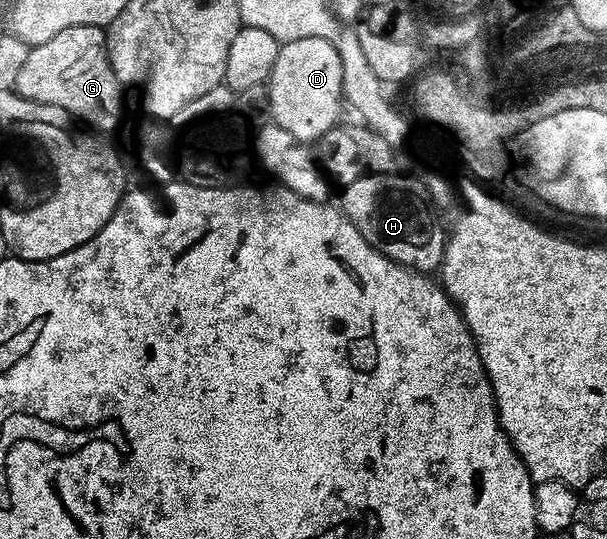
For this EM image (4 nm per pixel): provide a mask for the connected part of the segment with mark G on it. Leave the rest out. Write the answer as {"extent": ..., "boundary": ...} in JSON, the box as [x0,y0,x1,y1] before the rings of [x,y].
{"extent":[23,25,123,130],"boundary":[[[100,25],[67,27],[67,31],[59,31],[55,39],[32,46],[23,68],[28,94],[76,113],[98,130],[115,128],[121,121],[123,85],[113,69],[109,46],[106,30]]]}

